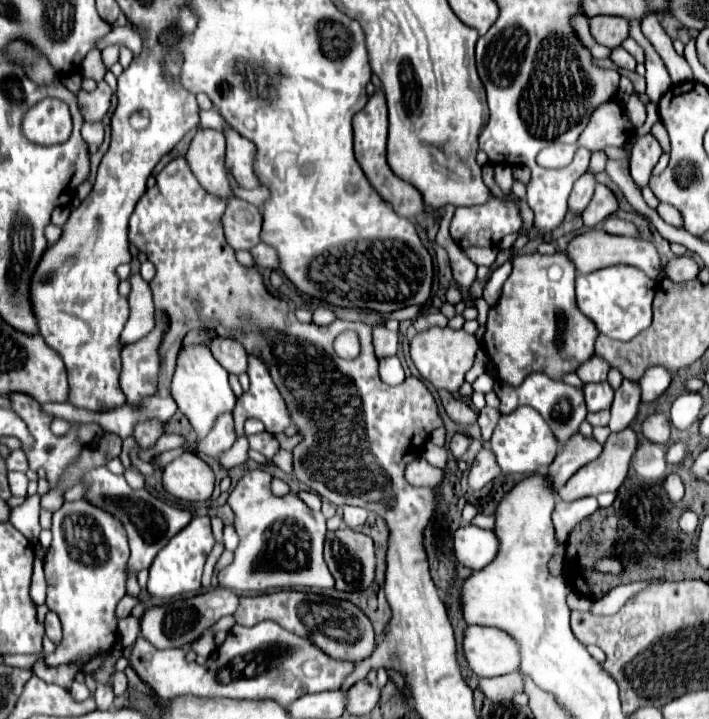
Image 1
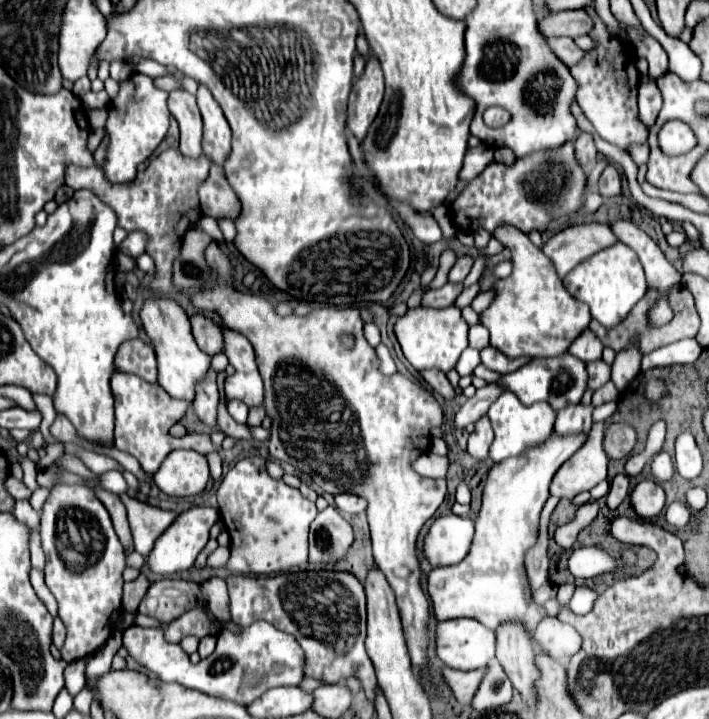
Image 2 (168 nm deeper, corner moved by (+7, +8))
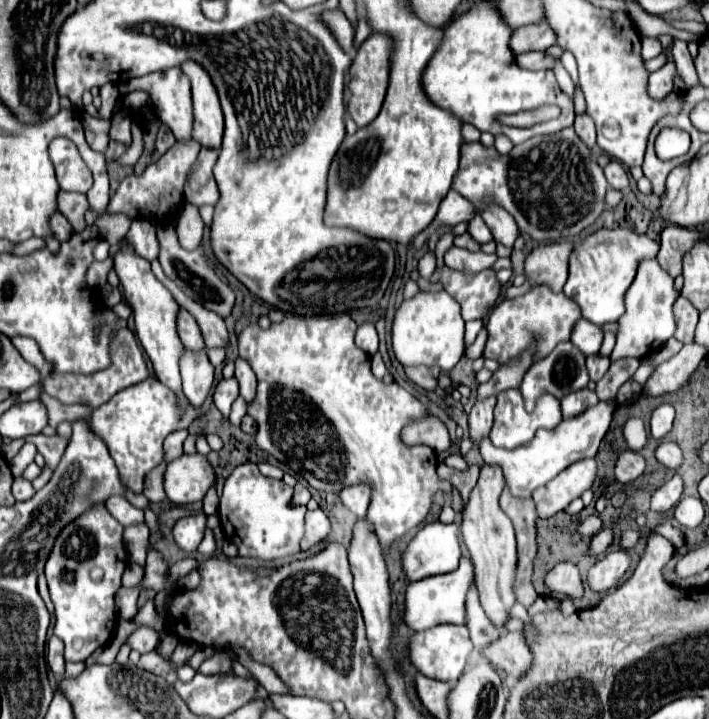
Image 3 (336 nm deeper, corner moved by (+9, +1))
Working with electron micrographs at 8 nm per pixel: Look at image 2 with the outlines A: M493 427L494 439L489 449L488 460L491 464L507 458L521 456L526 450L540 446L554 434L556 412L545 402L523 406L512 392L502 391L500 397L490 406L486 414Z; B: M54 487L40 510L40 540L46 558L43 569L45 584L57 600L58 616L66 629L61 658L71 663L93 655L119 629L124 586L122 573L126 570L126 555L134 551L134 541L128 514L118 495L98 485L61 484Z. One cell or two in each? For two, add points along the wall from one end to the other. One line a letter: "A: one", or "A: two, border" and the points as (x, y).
A: one
B: two, border (92, 487), (94, 495), (109, 514), (114, 532), (125, 555)

